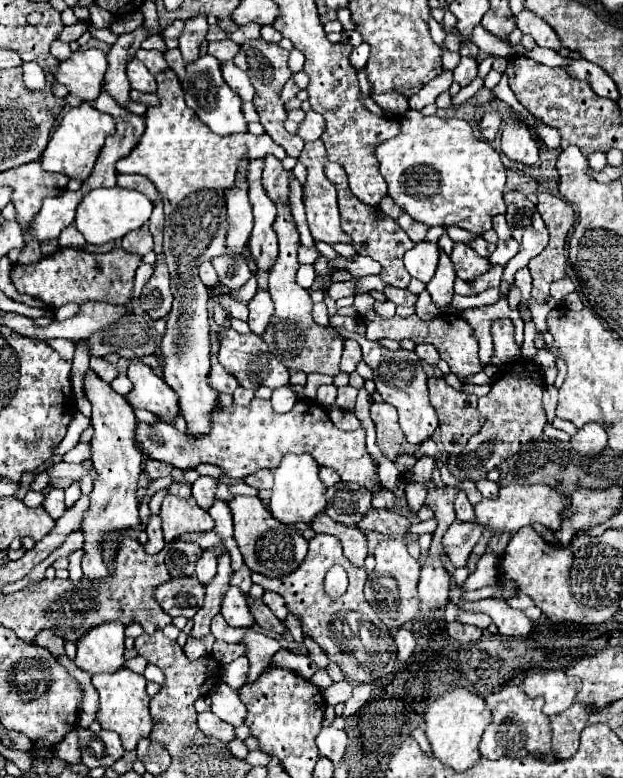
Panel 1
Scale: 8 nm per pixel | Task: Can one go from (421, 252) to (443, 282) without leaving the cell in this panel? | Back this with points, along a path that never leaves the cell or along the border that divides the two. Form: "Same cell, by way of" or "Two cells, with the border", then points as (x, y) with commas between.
Two cells, with the border (426, 284), (428, 283), (428, 281), (430, 281), (430, 279), (432, 279), (434, 273), (436, 272), (440, 250)

